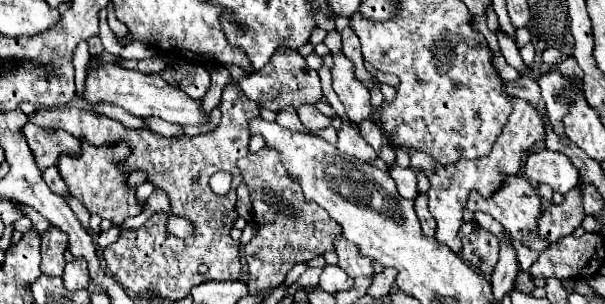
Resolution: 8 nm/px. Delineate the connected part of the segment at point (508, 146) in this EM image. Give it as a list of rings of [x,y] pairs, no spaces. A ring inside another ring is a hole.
[[[512,97],[512,113],[508,115],[508,123],[504,125],[502,133],[498,135],[496,143],[492,145],[492,151],[488,157],[478,157],[472,161],[458,161],[448,167],[436,167],[428,155],[410,155],[410,167],[412,169],[422,169],[428,179],[430,179],[430,189],[428,189],[428,199],[430,199],[430,213],[436,219],[436,239],[440,243],[448,243],[450,249],[460,255],[462,253],[462,239],[458,237],[460,227],[464,225],[462,211],[466,207],[470,191],[478,191],[482,197],[490,197],[496,189],[500,189],[510,175],[520,175],[522,173],[522,157],[528,153],[528,149],[544,141],[544,121],[540,113],[526,103],[520,97]]]

